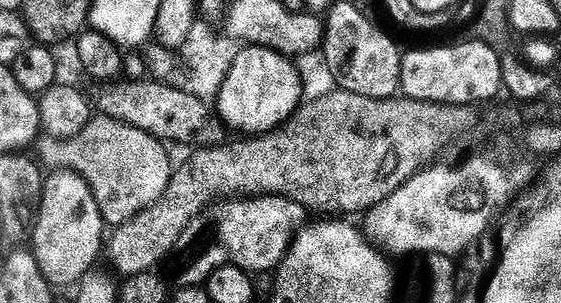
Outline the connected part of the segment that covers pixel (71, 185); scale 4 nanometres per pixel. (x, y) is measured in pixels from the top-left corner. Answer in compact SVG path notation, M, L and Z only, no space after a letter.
M60 169L44 180L44 187L37 211L39 217L33 231L33 254L39 262L40 269L45 274L49 284L71 285L77 281L82 282L94 269L92 269L103 247L103 237L107 231L107 224L103 218L100 205L94 195L92 187L85 177L78 171Z

